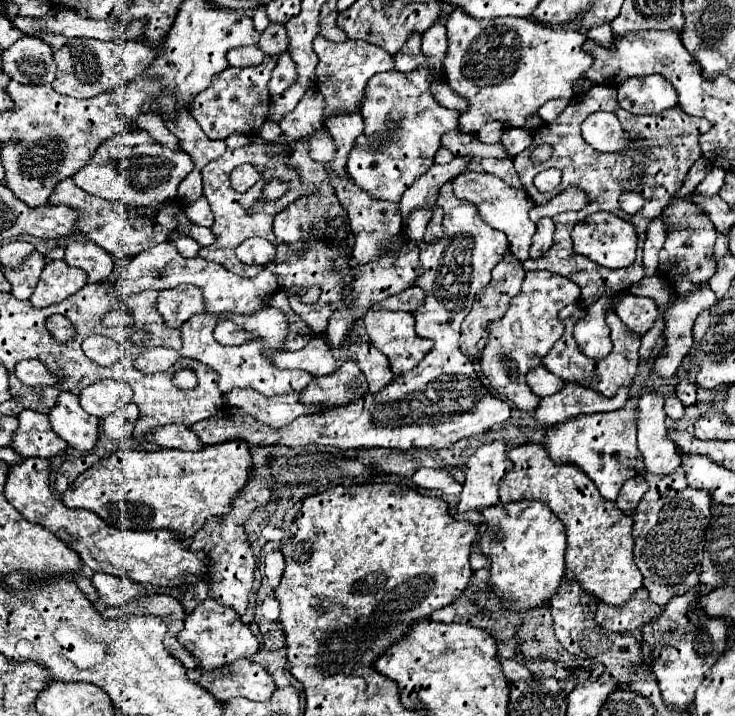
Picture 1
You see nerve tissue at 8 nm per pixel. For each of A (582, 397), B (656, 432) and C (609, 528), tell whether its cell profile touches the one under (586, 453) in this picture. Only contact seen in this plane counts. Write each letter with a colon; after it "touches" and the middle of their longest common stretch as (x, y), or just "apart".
A: touches (587, 414)
B: touches (637, 436)
C: touches (580, 470)

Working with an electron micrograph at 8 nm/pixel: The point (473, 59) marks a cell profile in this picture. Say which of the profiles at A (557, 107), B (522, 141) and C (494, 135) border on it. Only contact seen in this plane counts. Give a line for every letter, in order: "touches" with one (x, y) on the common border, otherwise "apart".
A: touches (549, 100)
B: touches (517, 127)
C: touches (491, 120)

